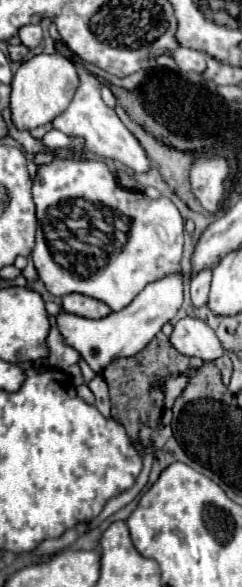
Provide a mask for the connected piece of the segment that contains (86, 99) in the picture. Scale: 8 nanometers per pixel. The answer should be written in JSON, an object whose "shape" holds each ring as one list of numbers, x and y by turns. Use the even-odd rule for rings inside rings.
{"shape":[[78,66,78,76,80,76,80,84,76,88,76,94,74,94,70,106,52,120,52,126,56,130,62,130,64,134,82,136,86,140,84,152,92,152,100,158,114,158,136,172,146,172,150,166,150,160,148,160,146,152,142,150,142,146,138,144,138,140,128,132,128,128,116,116,116,112,104,104,102,94,100,94,102,82,96,76,92,76,90,72,86,72,84,66]]}

